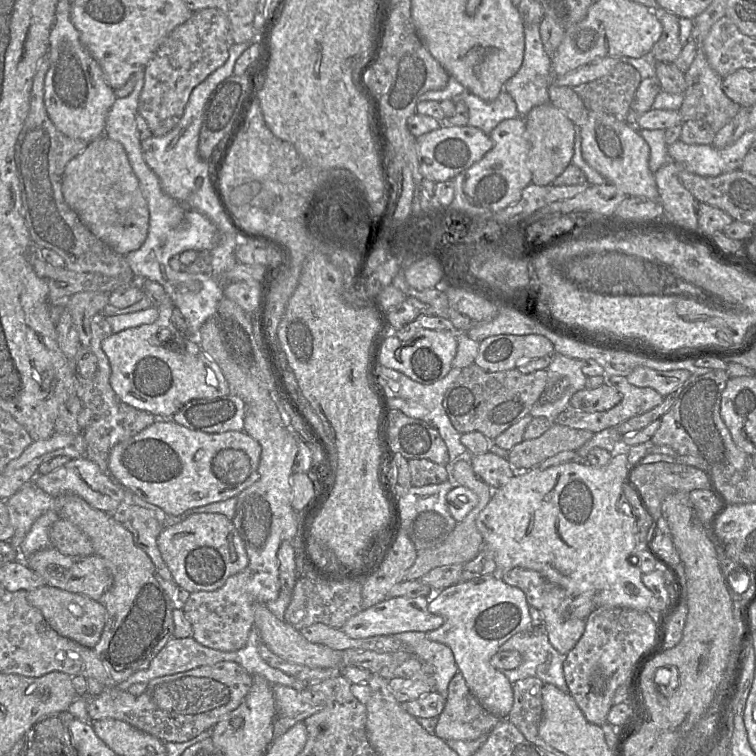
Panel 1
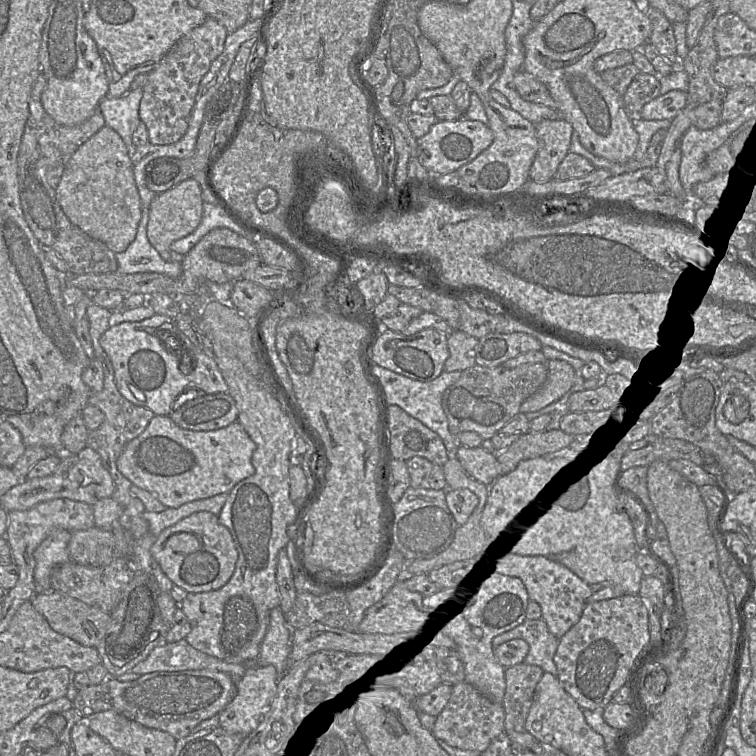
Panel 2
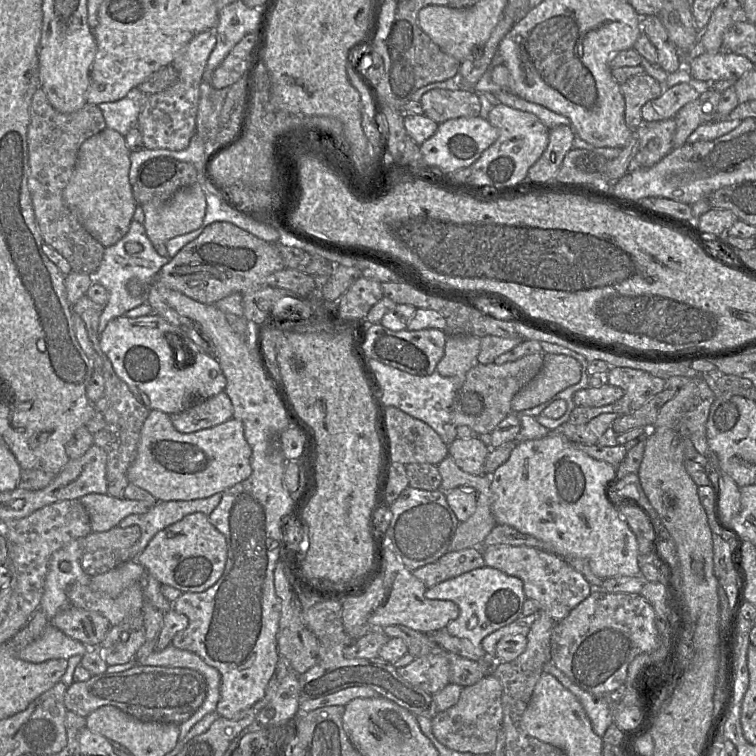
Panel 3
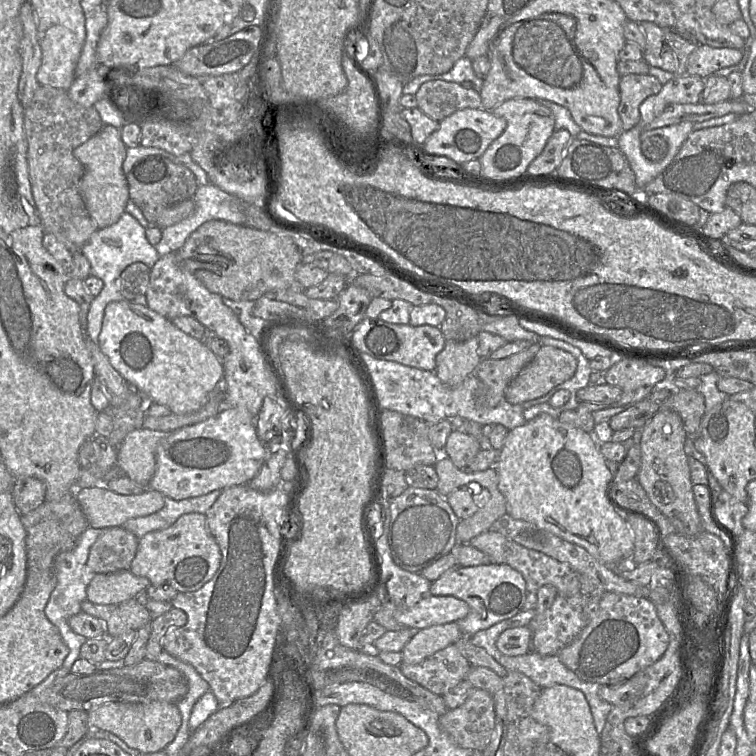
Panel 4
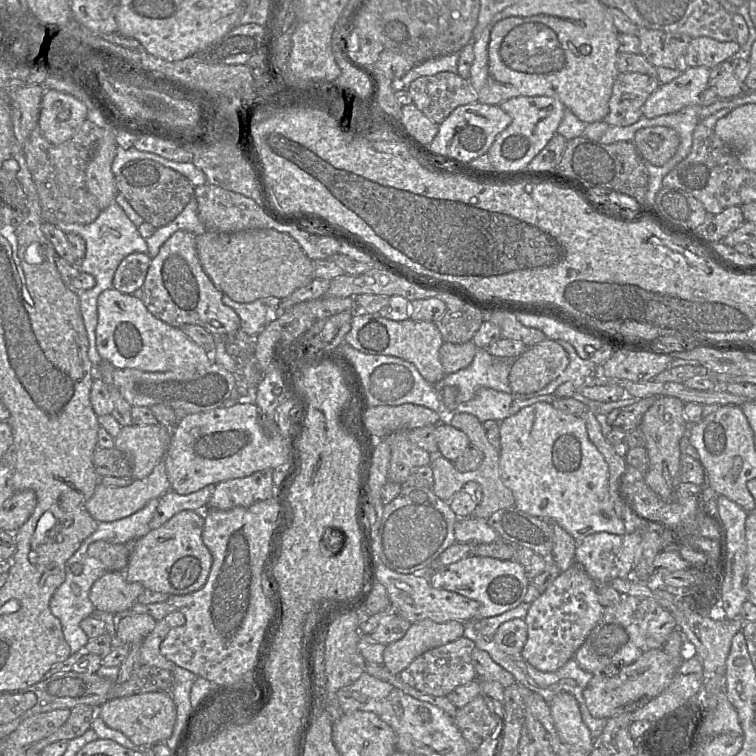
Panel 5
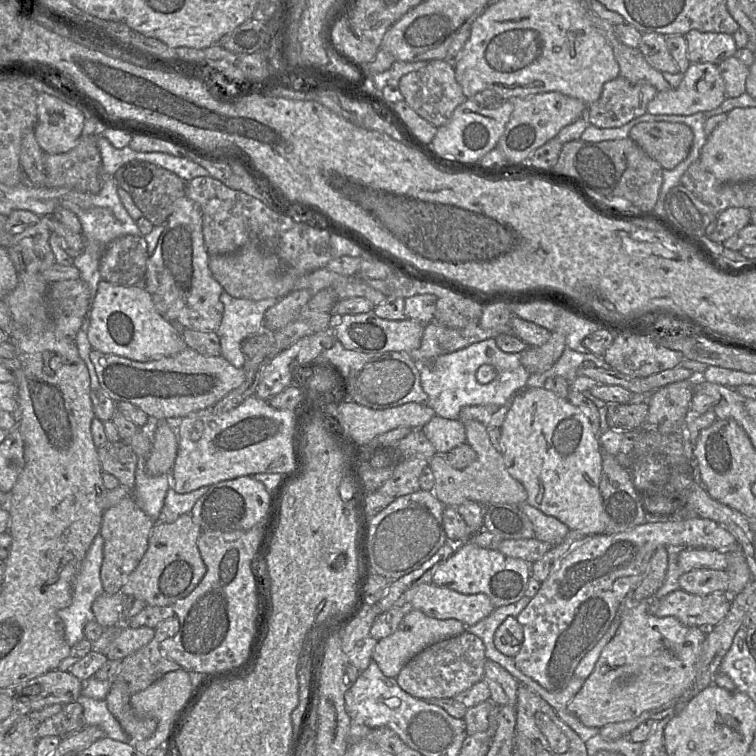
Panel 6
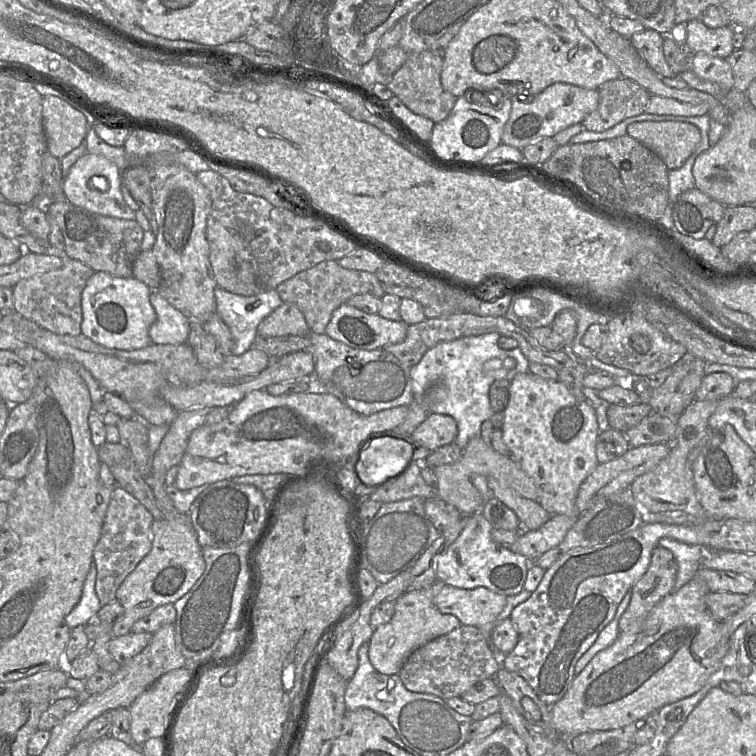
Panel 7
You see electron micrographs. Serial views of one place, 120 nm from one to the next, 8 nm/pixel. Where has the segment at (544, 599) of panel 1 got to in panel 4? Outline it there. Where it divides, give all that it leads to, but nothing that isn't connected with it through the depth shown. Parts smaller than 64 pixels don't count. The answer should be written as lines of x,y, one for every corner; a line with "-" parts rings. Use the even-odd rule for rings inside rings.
490,530
473,538
469,544
486,554
493,564
506,564
521,573
526,582
527,593
537,593
544,585
552,585
557,595
570,598
581,593
579,575
566,563
561,563
541,552
527,549
505,536

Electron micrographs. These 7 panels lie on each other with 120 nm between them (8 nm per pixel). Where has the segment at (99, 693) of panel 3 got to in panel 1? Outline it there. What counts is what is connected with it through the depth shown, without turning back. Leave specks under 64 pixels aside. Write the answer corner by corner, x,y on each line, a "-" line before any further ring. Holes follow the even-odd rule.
218,662
152,679
144,692
133,695
111,683
97,696
87,697
92,721
116,719
153,735
162,742
183,743
211,729
244,700
253,676
235,662

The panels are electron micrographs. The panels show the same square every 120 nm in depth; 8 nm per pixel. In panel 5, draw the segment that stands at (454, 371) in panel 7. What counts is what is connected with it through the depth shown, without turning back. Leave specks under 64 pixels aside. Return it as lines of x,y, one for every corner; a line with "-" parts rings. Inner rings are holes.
477,349
469,366
445,375
433,385
440,394
444,387
456,387
456,405
471,400
480,388
512,394
509,373
515,359
493,356
486,349

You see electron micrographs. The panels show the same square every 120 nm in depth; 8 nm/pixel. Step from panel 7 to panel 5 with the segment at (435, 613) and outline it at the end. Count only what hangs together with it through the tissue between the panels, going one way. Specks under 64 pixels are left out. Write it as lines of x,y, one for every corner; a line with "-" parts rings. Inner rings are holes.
427,619
412,623
401,639
386,645
383,665
398,675
424,652
462,637
464,625
461,621
436,623

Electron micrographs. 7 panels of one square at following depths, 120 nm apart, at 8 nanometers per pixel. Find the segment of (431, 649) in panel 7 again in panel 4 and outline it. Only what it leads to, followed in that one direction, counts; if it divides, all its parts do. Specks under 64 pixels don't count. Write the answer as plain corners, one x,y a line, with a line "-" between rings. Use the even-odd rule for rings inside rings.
451,644
414,665
399,665
401,673
429,690
443,696
462,682
471,665
460,653
455,644

